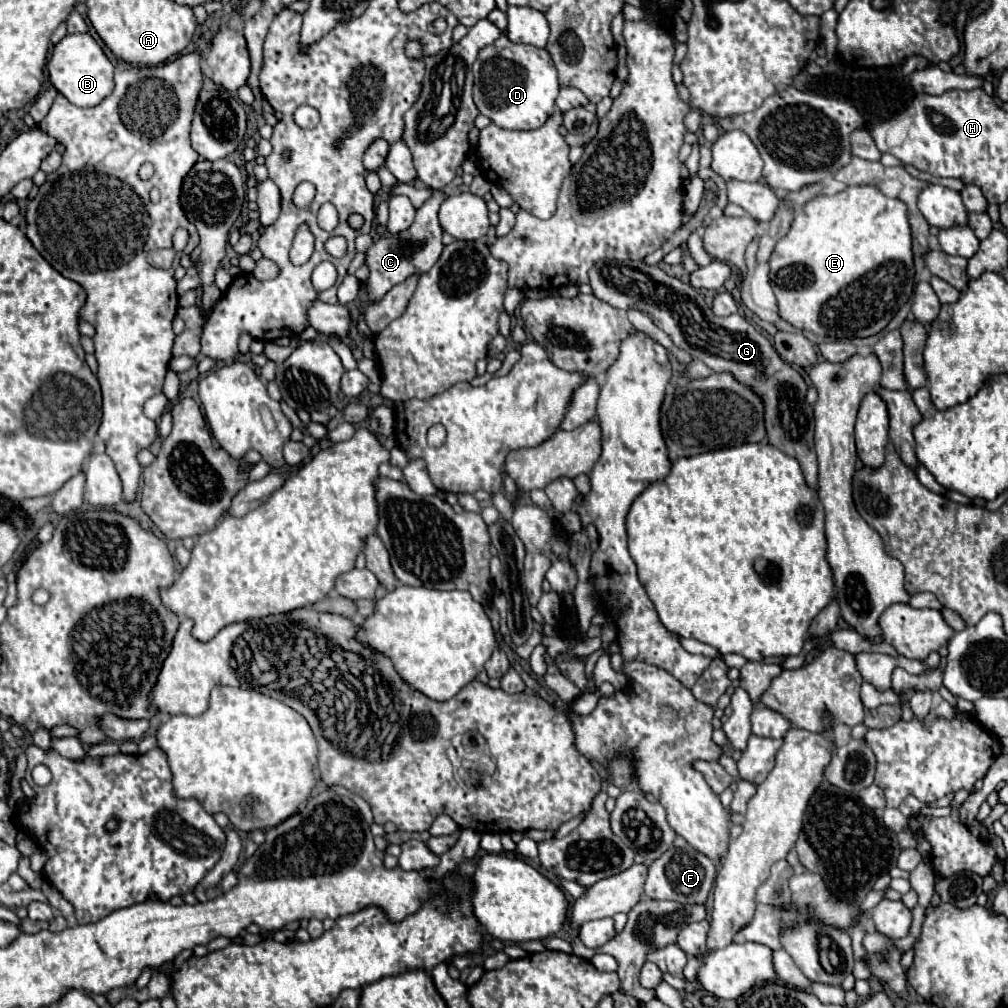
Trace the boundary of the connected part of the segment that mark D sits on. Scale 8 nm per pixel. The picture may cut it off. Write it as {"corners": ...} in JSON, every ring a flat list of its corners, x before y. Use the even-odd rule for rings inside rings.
{"corners":[[503,33,493,45,481,49,477,61,473,63,473,75,473,101,479,113,503,129,539,129,555,111,559,83,555,65,545,49,513,45]]}

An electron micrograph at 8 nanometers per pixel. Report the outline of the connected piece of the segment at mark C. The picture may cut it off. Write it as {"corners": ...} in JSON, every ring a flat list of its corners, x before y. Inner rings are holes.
{"corners":[[435,191,435,195,429,201,425,201,421,209,417,209,417,217,409,229,405,229,397,235,391,235,391,237,379,237,367,249,365,265,369,267,369,277,365,281,365,291,367,291,369,303,381,301,381,297,385,297,385,293,391,287,403,283,407,277,411,277,415,273,419,273,419,275,427,273,437,263,437,259,443,251,443,243,441,243,443,229,437,221,437,211,439,211,441,201,443,201,443,193]]}

